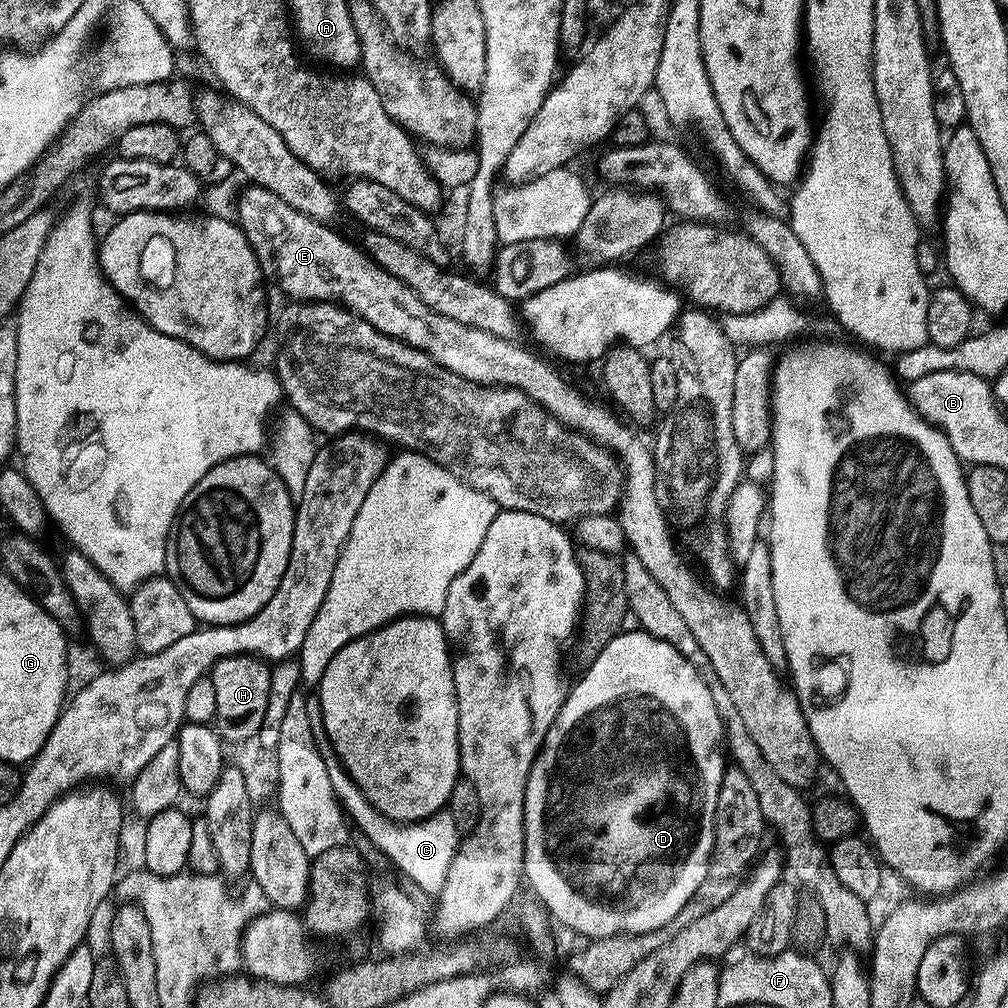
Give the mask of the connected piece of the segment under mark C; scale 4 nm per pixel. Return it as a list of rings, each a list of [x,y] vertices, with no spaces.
[[[316,698],[306,699],[306,715],[310,717],[310,731],[314,734],[314,742],[320,748],[322,758],[326,762],[326,774],[330,774],[330,786],[334,786],[334,794],[340,802],[340,807],[346,813],[347,819],[360,827],[360,832],[413,884],[421,888],[429,898],[439,896],[442,882],[446,878],[446,870],[458,847],[458,829],[454,818],[447,810],[435,812],[425,820],[415,820],[413,824],[398,824],[377,811],[368,799],[358,790],[347,771],[340,765],[328,742],[328,735],[322,718],[320,701]]]

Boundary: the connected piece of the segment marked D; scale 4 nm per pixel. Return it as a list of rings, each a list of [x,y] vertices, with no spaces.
[[[635,630],[636,632],[621,631],[620,635],[614,637],[607,646],[602,650],[602,654],[598,654],[598,658],[594,658],[594,662],[587,665],[583,669],[584,677],[577,684],[573,683],[568,690],[568,696],[564,700],[562,710],[558,710],[558,718],[554,718],[554,722],[550,726],[550,730],[546,734],[544,744],[540,748],[536,761],[532,764],[532,769],[528,775],[526,782],[526,794],[524,795],[524,870],[522,873],[526,884],[532,887],[532,892],[537,901],[542,905],[545,912],[557,924],[565,924],[578,934],[587,938],[595,938],[597,936],[618,936],[621,934],[631,934],[634,932],[649,932],[650,930],[658,930],[658,926],[666,926],[666,922],[670,922],[670,918],[674,918],[678,914],[678,910],[682,910],[682,906],[686,906],[686,902],[698,890],[698,886],[709,879],[708,875],[708,859],[712,853],[712,819],[716,813],[716,798],[720,783],[726,771],[726,752],[722,747],[724,740],[723,721],[716,709],[715,702],[712,701],[713,689],[704,685],[704,680],[700,677],[701,673],[693,668],[684,657],[678,655],[675,648],[671,648],[665,640],[654,639],[649,632],[643,630]]]

